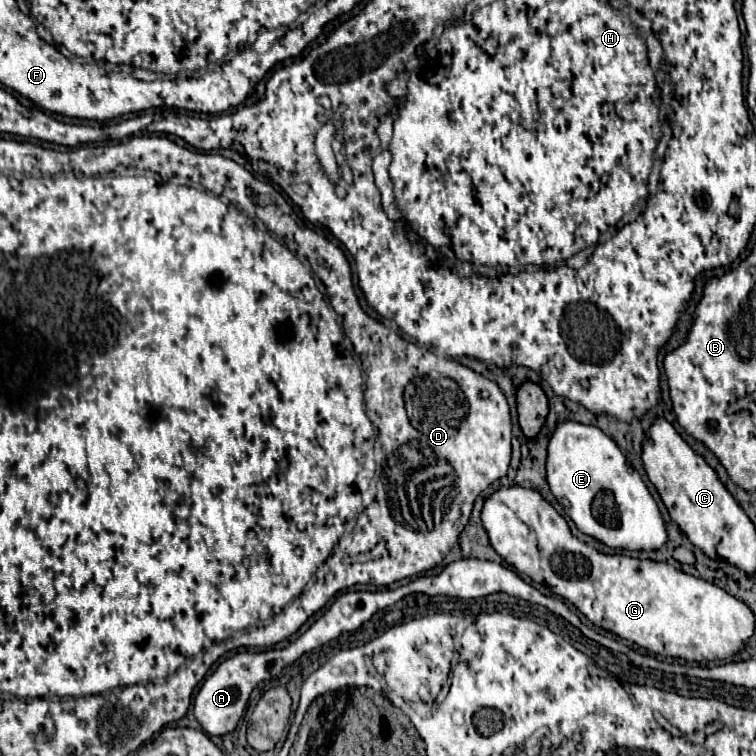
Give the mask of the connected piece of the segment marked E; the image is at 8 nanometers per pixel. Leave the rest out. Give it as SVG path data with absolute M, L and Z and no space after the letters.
M570 419L558 423L548 443L546 479L576 527L604 545L650 551L666 543L664 519L654 497L640 473L602 429Z

